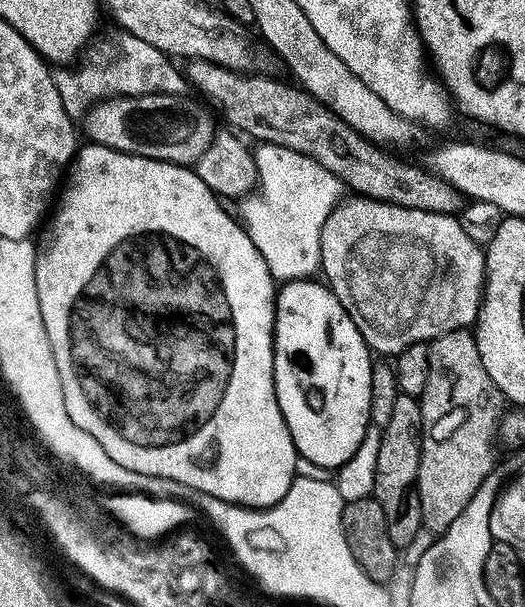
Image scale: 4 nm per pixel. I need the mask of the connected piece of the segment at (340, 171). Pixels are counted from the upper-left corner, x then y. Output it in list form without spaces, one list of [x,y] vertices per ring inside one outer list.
[[[192,58],[186,65],[188,84],[207,93],[217,103],[230,128],[247,133],[256,142],[287,147],[315,159],[358,196],[449,216],[460,214],[469,204],[457,188],[418,164],[409,165],[387,154],[390,152],[360,136],[345,120],[298,86],[225,68],[209,60]]]

